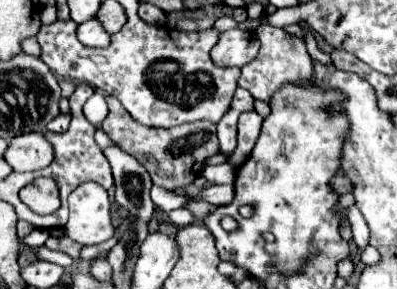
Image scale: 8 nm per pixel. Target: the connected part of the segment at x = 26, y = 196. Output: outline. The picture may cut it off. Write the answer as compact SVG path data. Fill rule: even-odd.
M35 178L25 188L21 188L19 198L35 214L41 214L41 216L53 214L61 206L57 184L51 178Z

